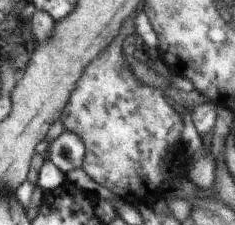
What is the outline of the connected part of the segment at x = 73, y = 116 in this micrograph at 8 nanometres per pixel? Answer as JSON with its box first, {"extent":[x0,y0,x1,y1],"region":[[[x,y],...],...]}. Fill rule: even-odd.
{"extent":[61,17,186,207],"region":[[[133,17],[128,18],[120,34],[112,40],[112,44],[102,50],[89,66],[86,66],[86,73],[74,88],[70,102],[62,112],[61,120],[66,131],[78,134],[84,142],[87,154],[83,170],[91,179],[122,199],[133,201],[137,205],[153,207],[164,193],[164,182],[183,173],[181,170],[173,169],[169,165],[169,160],[170,148],[180,144],[186,119],[172,108],[172,104],[166,100],[160,88],[147,86],[134,76],[132,66],[127,62],[122,50],[124,37],[133,35],[137,31],[134,20]]]}

